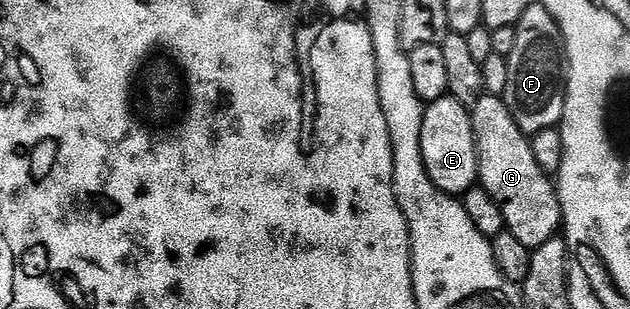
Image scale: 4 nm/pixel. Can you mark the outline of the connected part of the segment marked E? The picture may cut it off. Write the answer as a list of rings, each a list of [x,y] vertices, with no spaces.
[[[442,97],[425,107],[421,126],[421,157],[425,162],[425,172],[429,174],[429,182],[446,195],[464,196],[478,182],[477,143],[473,140],[471,111],[464,102]]]

